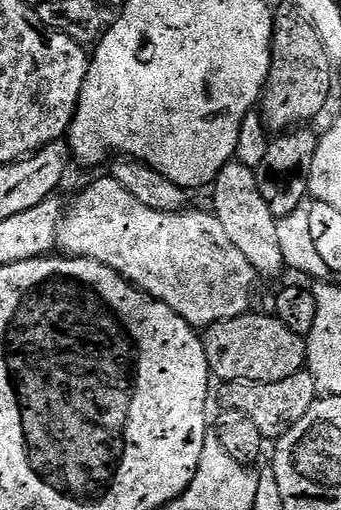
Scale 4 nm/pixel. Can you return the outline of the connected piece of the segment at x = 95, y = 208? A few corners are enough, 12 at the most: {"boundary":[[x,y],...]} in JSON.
{"boundary":[[112,175],[56,247],[204,330],[248,313],[251,262],[212,211],[160,212]]}

